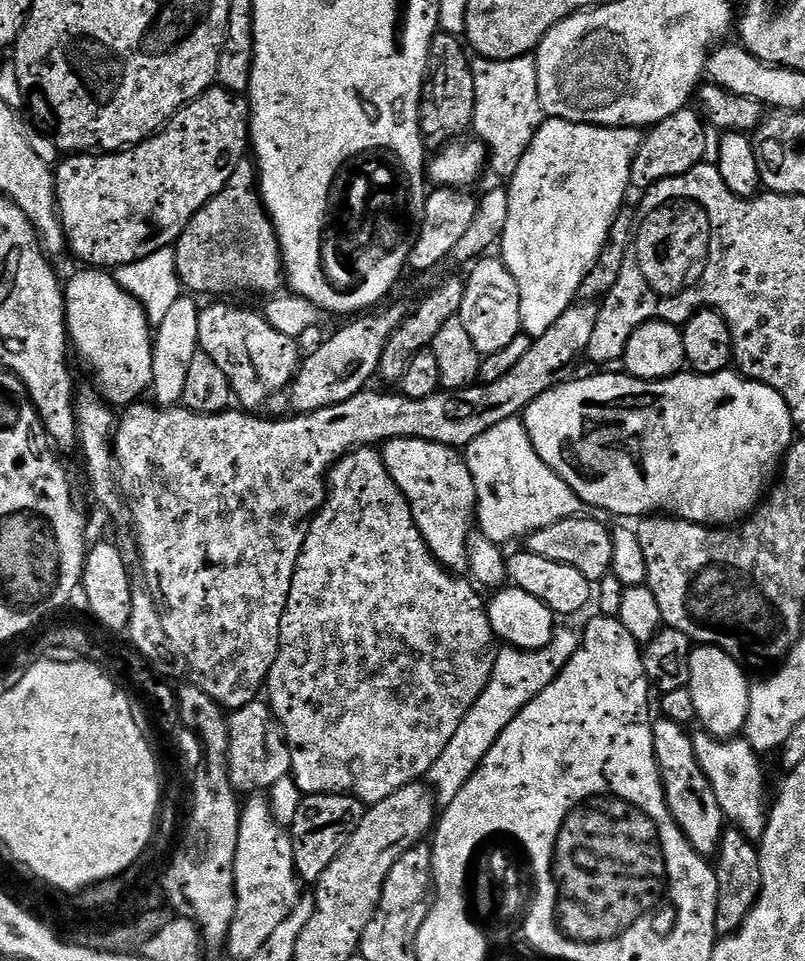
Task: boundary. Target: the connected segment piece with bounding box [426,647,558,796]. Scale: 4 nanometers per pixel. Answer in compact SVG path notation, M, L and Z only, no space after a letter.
M551 647L544 648L540 652L504 651L508 652L502 653L500 657L498 655L495 657L492 665L492 677L486 690L478 698L478 702L474 702L474 706L458 726L454 738L450 738L450 746L446 746L446 750L442 750L442 758L438 758L438 762L434 762L434 766L427 774L426 780L433 793L444 792L444 796L452 796L452 792L458 794L456 788L462 790L460 784L466 786L464 776L470 775L468 772L460 772L460 740L464 740L464 744L468 744L468 736L472 736L472 744L476 744L476 748L480 748L480 744L484 744L484 748L489 751L488 744L494 746L492 736L498 739L496 732L502 734L502 730L506 730L506 726L510 726L512 719L539 692L546 690L546 686L550 686L550 682L556 676L558 663L556 664L556 656L552 653Z

